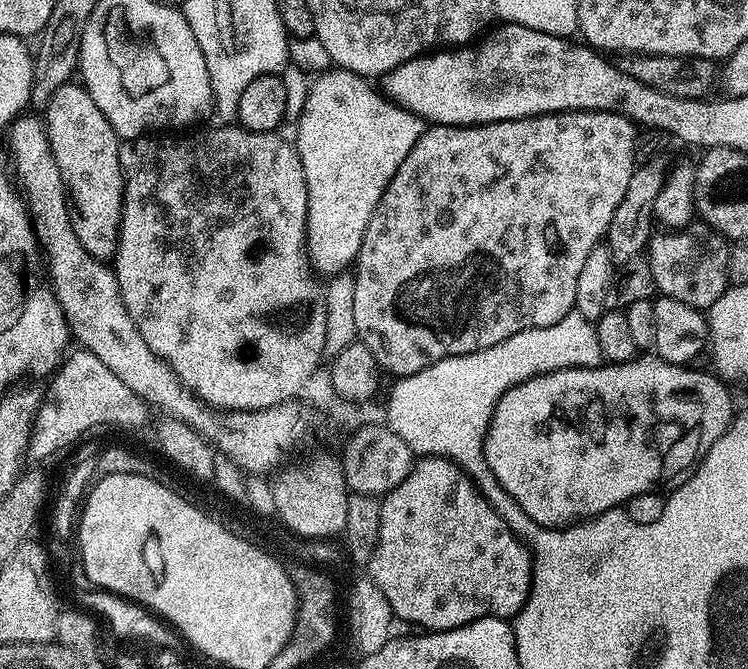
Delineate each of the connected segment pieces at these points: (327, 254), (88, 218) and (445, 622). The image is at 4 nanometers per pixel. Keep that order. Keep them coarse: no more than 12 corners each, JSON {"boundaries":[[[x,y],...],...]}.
{"boundaries":[[[350,70],[319,73],[294,143],[308,262],[355,261],[426,126]],[[76,82],[54,90],[48,141],[74,234],[111,261],[122,141]],[[454,461],[380,500],[397,621],[514,618],[532,553]]]}

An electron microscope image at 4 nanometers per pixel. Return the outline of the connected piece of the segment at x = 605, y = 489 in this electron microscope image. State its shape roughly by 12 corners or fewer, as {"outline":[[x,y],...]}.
{"outline":[[655,354],[496,403],[484,457],[542,528],[680,487],[729,385]]}

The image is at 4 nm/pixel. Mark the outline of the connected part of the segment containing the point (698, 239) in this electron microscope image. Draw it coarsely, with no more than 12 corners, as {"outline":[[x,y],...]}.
{"outline":[[703,222],[660,230],[646,259],[660,296],[707,310],[730,244]]}

